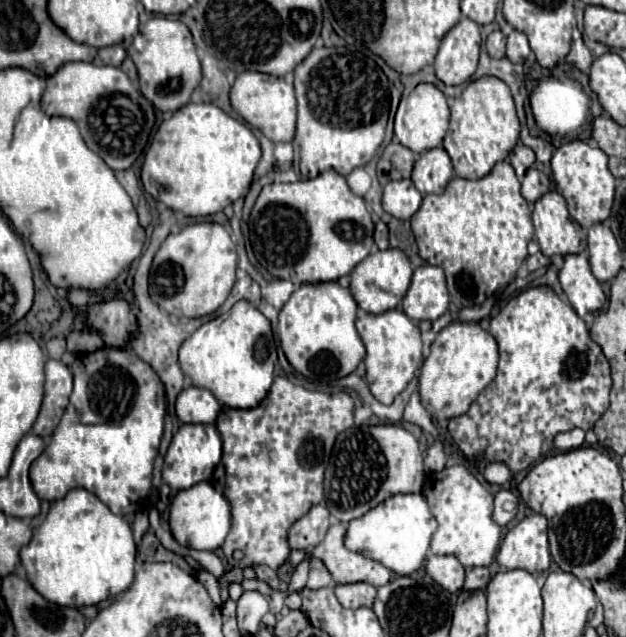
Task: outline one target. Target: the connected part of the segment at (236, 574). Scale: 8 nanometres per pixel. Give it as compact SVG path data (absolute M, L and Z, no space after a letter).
M232 567L230 571L226 571L226 573L218 579L218 583L220 583L220 587L222 587L222 589L228 589L228 585L230 585L230 583L242 583L242 569Z

